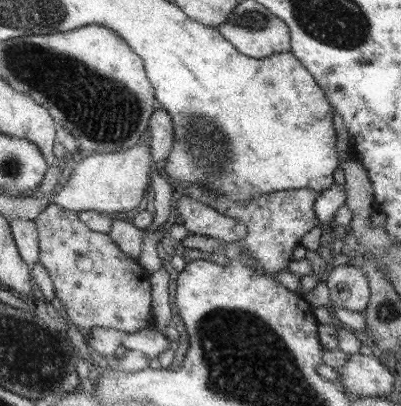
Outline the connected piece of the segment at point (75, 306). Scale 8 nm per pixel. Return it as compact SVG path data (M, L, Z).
M49 204L39 213L35 223L40 246L39 261L48 270L56 297L77 329L93 327L114 328L121 332L139 332L155 328L152 315L152 284L145 272L146 264L127 256L105 233L93 232L75 212Z

